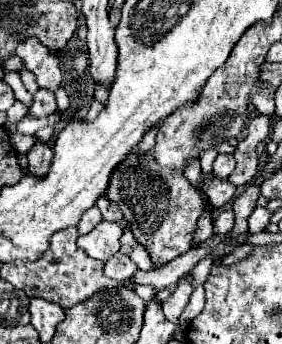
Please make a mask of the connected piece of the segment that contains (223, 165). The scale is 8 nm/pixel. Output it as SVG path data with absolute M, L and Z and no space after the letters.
M219 153L217 159L215 159L215 163L213 163L213 175L227 179L229 173L233 171L233 167L235 167L233 155L231 153Z

